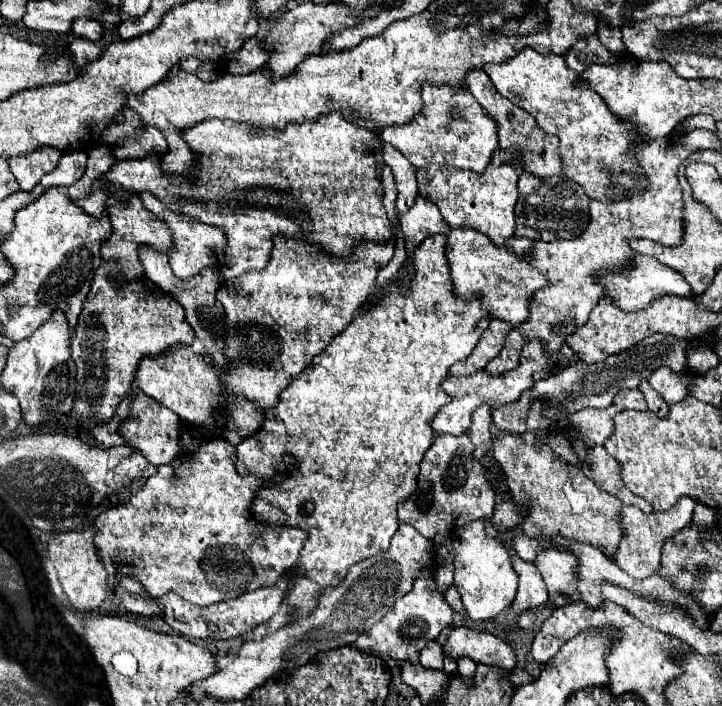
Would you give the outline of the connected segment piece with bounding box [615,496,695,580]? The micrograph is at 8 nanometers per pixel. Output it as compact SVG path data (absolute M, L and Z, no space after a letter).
M681 496L679 502L675 504L675 508L671 508L669 512L663 512L663 514L643 514L637 506L623 506L621 510L621 524L623 524L623 542L619 544L619 550L615 554L615 560L617 560L617 566L621 570L625 570L629 576L637 578L637 580L643 580L643 578L649 578L653 576L657 570L661 570L661 550L663 550L663 544L677 532L681 530L683 526L687 526L691 522L691 516L693 516L693 508L695 508L695 502L693 498L689 496Z

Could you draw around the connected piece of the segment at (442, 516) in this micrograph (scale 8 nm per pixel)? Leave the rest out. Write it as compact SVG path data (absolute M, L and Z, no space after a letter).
M467 432L461 436L437 436L421 462L417 490L397 506L399 520L433 538L435 534L453 534L477 518L489 518L493 514L495 490L487 468L473 456L473 450L475 446Z

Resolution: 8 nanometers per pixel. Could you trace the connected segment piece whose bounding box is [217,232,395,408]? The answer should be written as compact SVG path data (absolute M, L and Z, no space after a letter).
M395 232L389 244L381 246L365 242L365 246L357 246L351 258L337 260L311 244L275 238L271 260L263 270L243 274L241 278L235 278L235 282L225 282L217 292L217 300L223 304L225 310L225 348L221 352L227 358L227 366L223 368L223 374L219 374L219 378L227 384L227 388L239 398L265 402L265 408L277 404L279 390L289 380L293 380L293 376L301 374L309 366L311 358L319 354L323 346L327 346L327 342L335 338L335 334L341 334L341 330L345 330L345 326L355 318L355 312L375 290L379 270L393 258L393 240Z

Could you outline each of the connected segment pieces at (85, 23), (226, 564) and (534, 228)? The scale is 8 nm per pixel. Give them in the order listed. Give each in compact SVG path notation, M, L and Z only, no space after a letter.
M77 18L73 22L73 34L83 38L83 40L91 40L91 42L97 42L103 34L103 26L97 22L97 20L91 20L91 18Z
M213 438L207 444L199 446L195 454L181 456L171 464L159 466L159 472L151 476L145 486L125 504L115 504L97 516L93 526L97 530L95 544L99 546L99 556L113 562L107 592L113 608L139 616L161 614L161 608L155 602L135 598L121 590L119 578L123 576L139 580L145 586L147 594L155 598L167 592L175 592L195 606L209 606L221 600L239 598L241 594L257 590L261 586L273 586L297 564L297 558L307 540L307 532L301 528L271 528L269 524L263 526L263 522L255 522L251 518L251 502L255 500L257 492L265 488L267 480L255 474L241 476L237 472L235 460L235 446L223 438Z
M521 172L515 214L515 236L525 236L531 240L571 240L583 234L589 224L589 198L583 190L579 190L579 186L575 186L575 182L563 176L539 178L529 172Z

